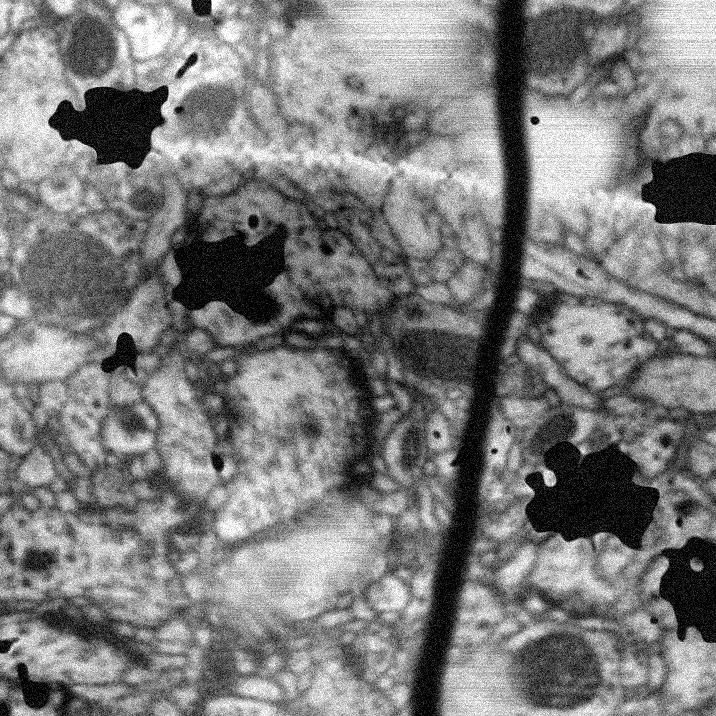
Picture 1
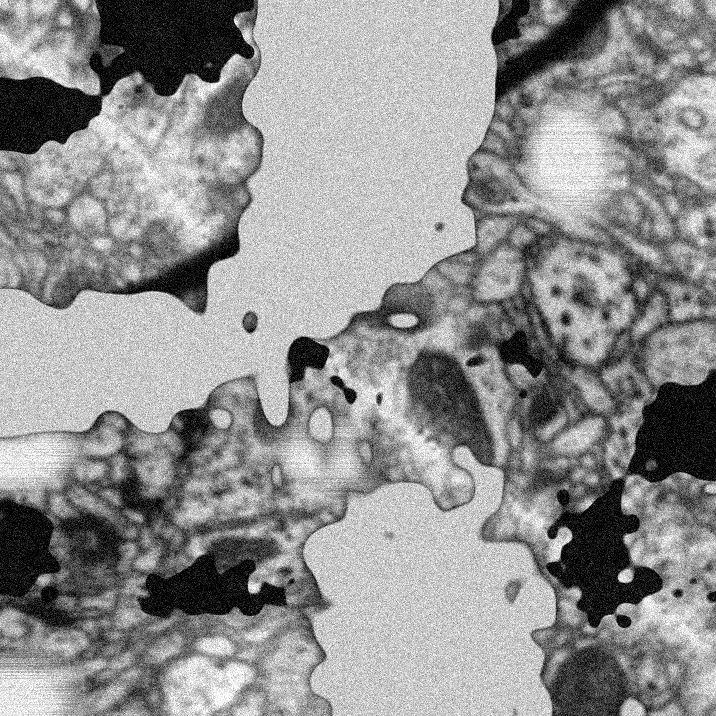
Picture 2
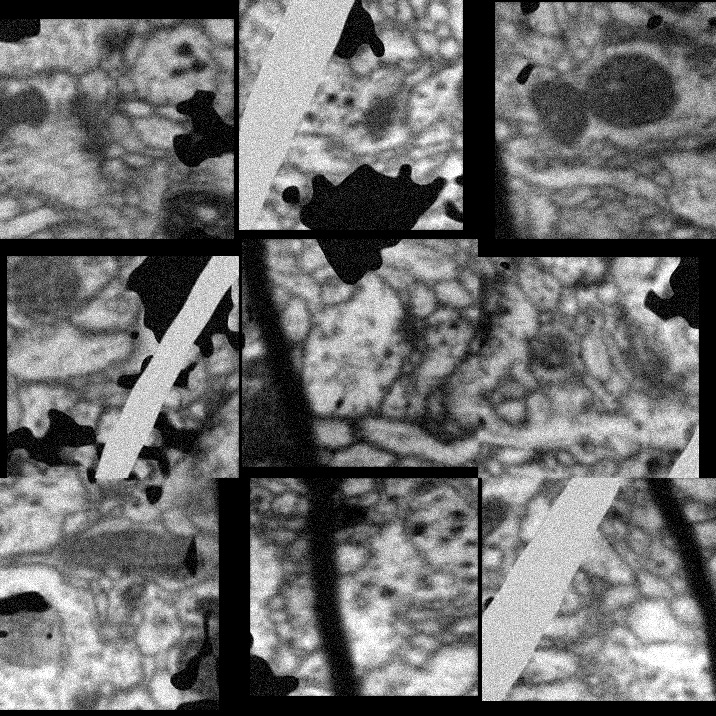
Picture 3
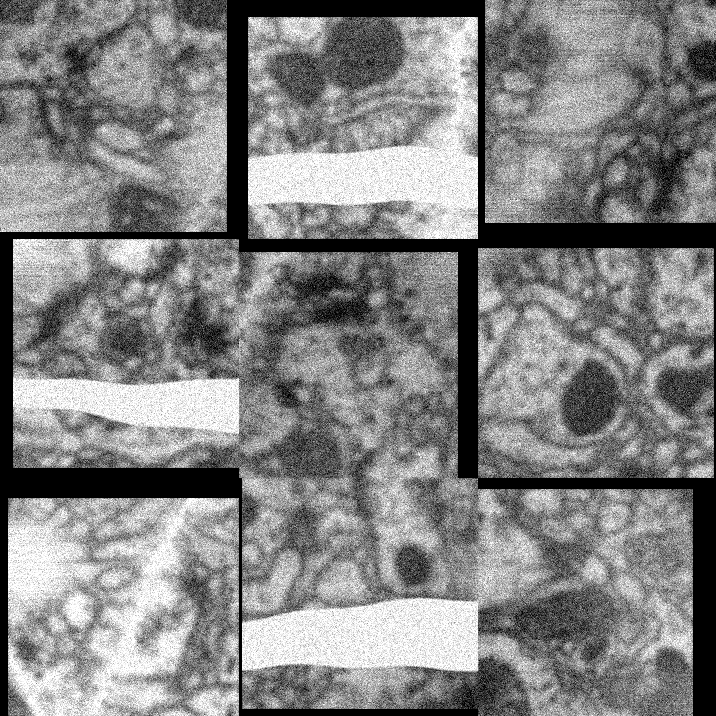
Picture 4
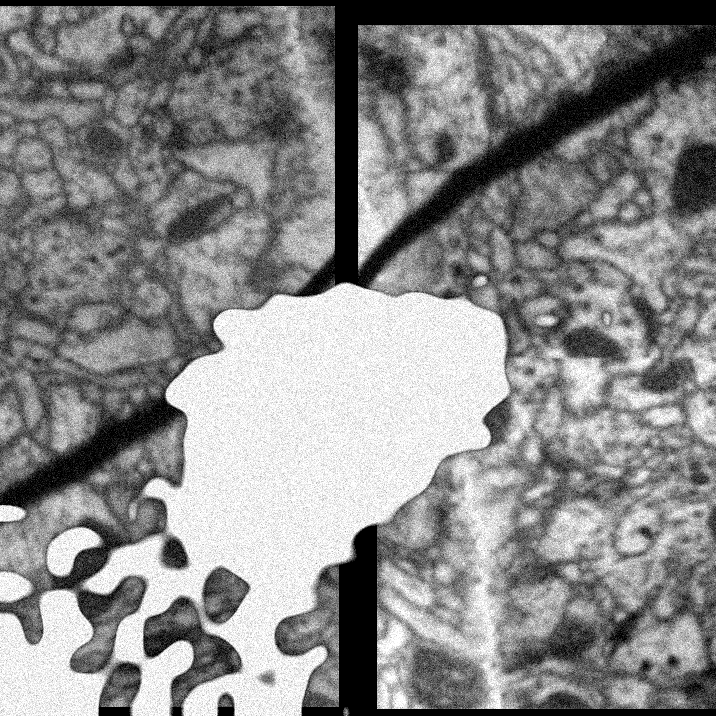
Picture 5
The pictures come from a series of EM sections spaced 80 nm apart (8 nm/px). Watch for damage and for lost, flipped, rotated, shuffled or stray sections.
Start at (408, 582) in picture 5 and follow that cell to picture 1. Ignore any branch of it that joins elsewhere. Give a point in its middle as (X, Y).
(389, 593)

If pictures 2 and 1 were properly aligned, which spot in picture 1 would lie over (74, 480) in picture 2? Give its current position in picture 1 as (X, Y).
(113, 470)

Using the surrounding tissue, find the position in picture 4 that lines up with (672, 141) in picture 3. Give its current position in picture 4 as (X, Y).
(404, 106)

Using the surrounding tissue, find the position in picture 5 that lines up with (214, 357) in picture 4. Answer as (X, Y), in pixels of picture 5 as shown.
(180, 169)

